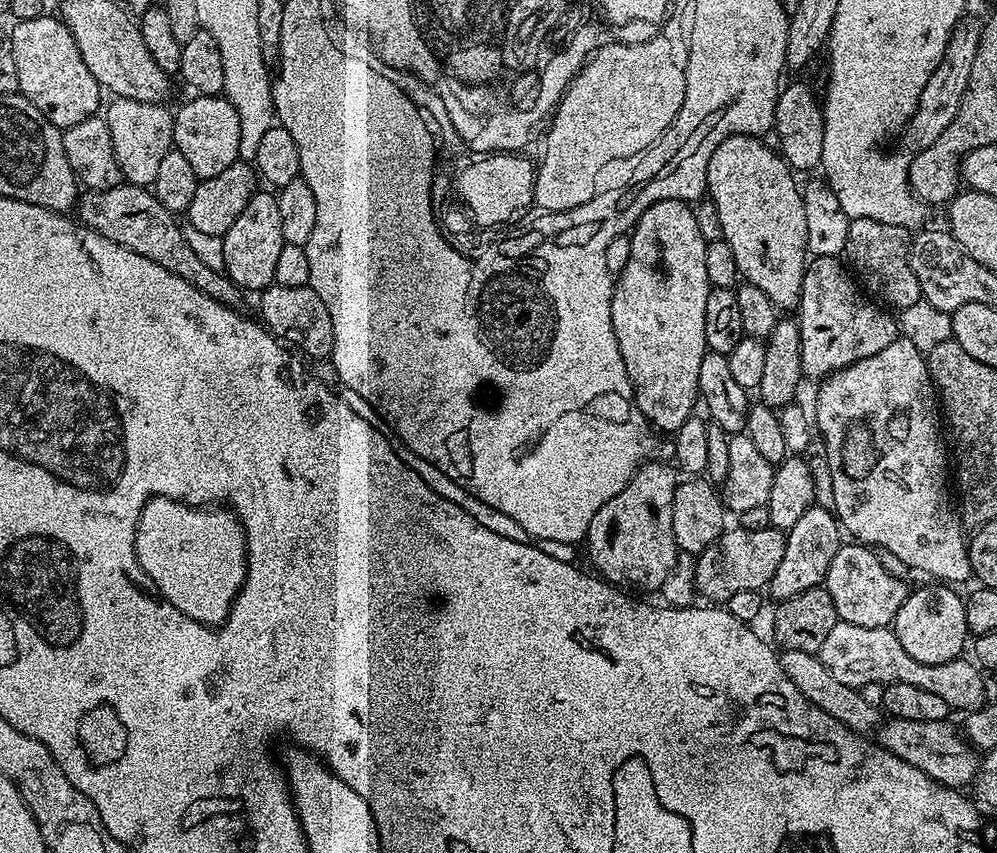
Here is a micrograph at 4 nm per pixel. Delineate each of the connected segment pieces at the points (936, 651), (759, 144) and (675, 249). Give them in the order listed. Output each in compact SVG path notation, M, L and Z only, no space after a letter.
M928 582L925 588L913 587L909 591L890 627L910 658L918 658L918 662L927 664L941 664L957 659L963 648L965 651L970 633L966 626L964 596L956 592L959 591L955 587L944 582Z
M727 136L710 158L706 192L716 202L723 240L734 250L741 277L763 290L777 309L795 309L808 256L804 198L788 161L764 142L754 136Z
M659 200L654 202L638 218L630 233L630 256L625 268L615 277L612 289L612 305L610 318L614 322L614 338L618 338L618 350L622 350L622 362L626 366L626 374L632 379L632 395L636 398L638 410L647 418L649 425L661 433L674 434L693 415L695 404L698 404L698 370L702 366L704 353L708 351L706 342L706 298L709 282L706 278L706 246L708 241L702 238L702 230L698 230L695 211L683 200Z

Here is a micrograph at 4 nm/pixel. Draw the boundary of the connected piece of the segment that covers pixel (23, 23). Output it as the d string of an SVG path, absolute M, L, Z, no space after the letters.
M45 14L38 18L21 20L10 28L14 66L18 66L19 95L25 96L49 122L58 129L78 126L86 118L101 111L100 83L90 74L82 54L78 54L78 42L64 21L55 15Z

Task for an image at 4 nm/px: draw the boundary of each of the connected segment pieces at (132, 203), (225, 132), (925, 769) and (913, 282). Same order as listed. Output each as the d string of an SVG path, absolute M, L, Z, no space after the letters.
M121 182L110 190L88 190L78 200L79 223L90 230L102 234L102 238L110 238L110 242L118 242L118 246L126 246L126 250L134 250L134 254L142 254L142 258L150 258L150 262L158 262L162 270L170 270L170 274L178 274L178 278L186 278L190 286L202 290L202 294L210 294L218 302L229 306L239 305L242 289L230 279L227 272L213 270L206 266L198 254L194 254L190 242L186 242L186 234L177 217L147 187Z
M202 96L191 97L180 109L175 109L172 117L172 142L175 151L181 152L190 161L194 174L202 181L214 178L214 174L222 174L226 166L240 160L238 142L242 138L242 130L238 126L238 110L228 101L228 97Z
M885 719L878 728L878 742L890 754L902 758L902 762L910 762L910 766L918 766L922 774L934 778L947 788L964 790L975 781L976 769L981 757L977 749L948 720L938 722L910 722L909 720Z
M858 218L848 222L844 247L847 263L858 277L859 283L881 305L892 310L913 306L922 298L918 278L914 278L914 270L910 270L909 243L909 229L902 226L894 226L890 222L874 222L874 218Z

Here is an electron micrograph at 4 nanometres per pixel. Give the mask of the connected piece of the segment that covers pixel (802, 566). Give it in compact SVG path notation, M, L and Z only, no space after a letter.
M805 507L804 513L793 522L792 529L787 529L786 550L770 585L773 601L789 600L806 590L819 588L828 577L830 562L834 562L834 554L838 554L842 543L842 525L827 507L816 507Z

